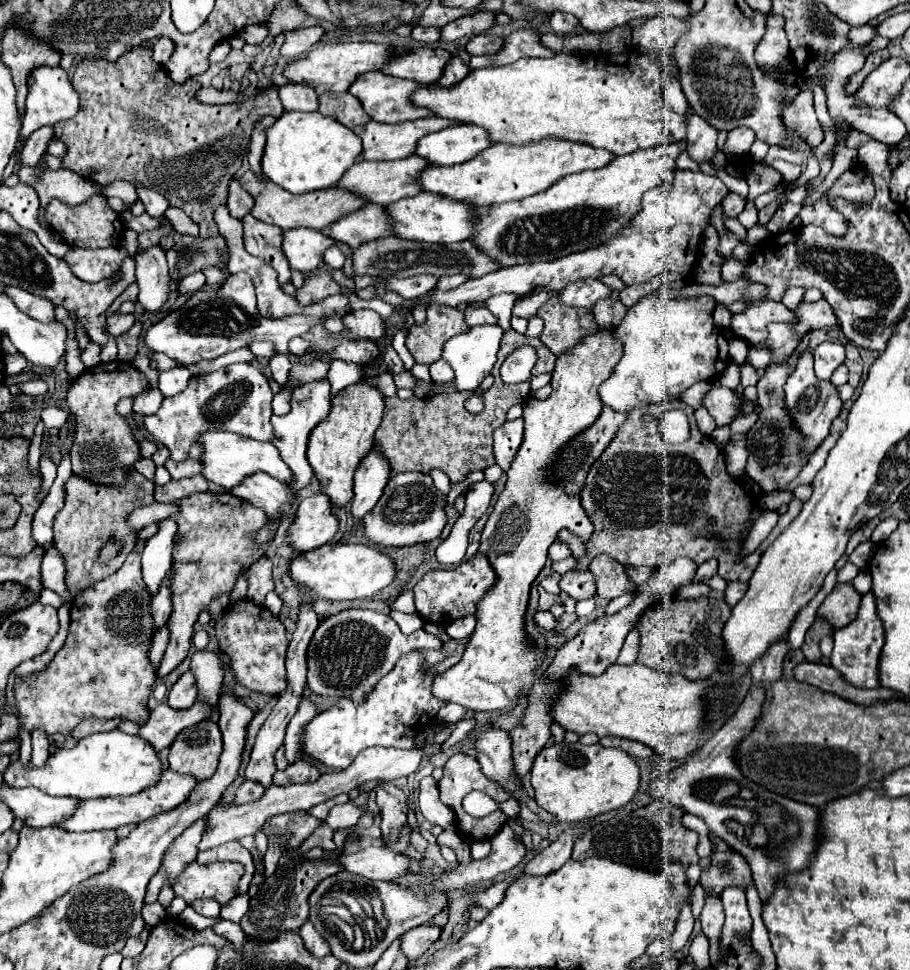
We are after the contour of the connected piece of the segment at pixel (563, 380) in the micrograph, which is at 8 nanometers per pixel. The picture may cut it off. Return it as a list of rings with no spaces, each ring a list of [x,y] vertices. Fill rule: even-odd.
[[[597,328],[577,346],[561,352],[553,370],[553,392],[545,400],[530,398],[523,408],[525,438],[507,472],[509,480],[501,492],[481,536],[481,552],[497,572],[497,584],[477,604],[477,626],[465,648],[463,658],[445,674],[433,680],[433,696],[445,702],[461,704],[469,710],[505,710],[513,702],[529,696],[535,668],[541,664],[545,650],[537,650],[525,638],[523,616],[527,610],[529,588],[547,560],[547,550],[561,528],[575,528],[583,544],[591,540],[593,524],[589,522],[577,496],[567,496],[563,488],[551,484],[549,466],[561,446],[571,436],[589,428],[601,414],[603,402],[599,386],[607,380],[619,362],[621,340],[613,330]]]

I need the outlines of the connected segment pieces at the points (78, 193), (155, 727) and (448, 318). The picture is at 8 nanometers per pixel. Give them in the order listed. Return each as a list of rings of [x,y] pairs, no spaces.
[[[23,166],[19,170],[19,182],[35,188],[35,192],[39,194],[41,206],[39,206],[37,220],[43,228],[49,228],[49,224],[45,222],[45,208],[53,198],[61,200],[63,204],[75,206],[89,200],[91,196],[101,194],[99,188],[91,180],[81,178],[75,172],[69,172],[65,168],[51,170],[51,168]]]
[[[157,704],[153,710],[149,710],[147,722],[139,724],[139,736],[143,736],[155,748],[155,752],[161,752],[173,744],[181,730],[207,720],[209,712],[211,708],[205,704],[193,704],[189,710],[173,710],[167,704]]]
[[[432,304],[427,308],[425,322],[409,328],[405,346],[417,364],[433,364],[441,358],[443,344],[467,330],[469,326],[459,308]]]

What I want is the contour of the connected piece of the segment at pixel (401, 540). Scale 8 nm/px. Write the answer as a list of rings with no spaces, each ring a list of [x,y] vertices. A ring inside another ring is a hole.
[[[401,472],[395,474],[383,496],[379,498],[377,506],[373,508],[373,512],[369,512],[363,520],[365,526],[365,534],[371,542],[375,542],[377,546],[389,548],[389,546],[411,546],[417,542],[427,542],[427,540],[435,540],[439,538],[439,534],[445,528],[445,494],[441,494],[431,476],[423,474],[423,472]]]

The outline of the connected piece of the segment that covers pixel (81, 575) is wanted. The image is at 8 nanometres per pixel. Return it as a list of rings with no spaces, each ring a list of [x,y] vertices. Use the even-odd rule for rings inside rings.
[[[129,468],[127,480],[121,486],[115,486],[115,484],[113,486],[105,486],[105,484],[89,486],[89,480],[75,476],[75,474],[67,480],[65,506],[55,516],[55,524],[53,524],[53,532],[55,532],[53,544],[65,558],[65,568],[67,568],[65,584],[67,584],[69,596],[71,596],[69,604],[75,600],[75,596],[79,596],[77,592],[81,592],[83,588],[89,588],[97,580],[103,580],[121,568],[137,540],[137,534],[131,534],[127,530],[127,514],[131,514],[139,506],[153,504],[155,502],[153,490],[155,490],[155,486],[143,474],[139,474],[135,468]],[[111,538],[115,542],[123,544],[123,549],[114,560],[107,564],[99,564],[99,550]]]

